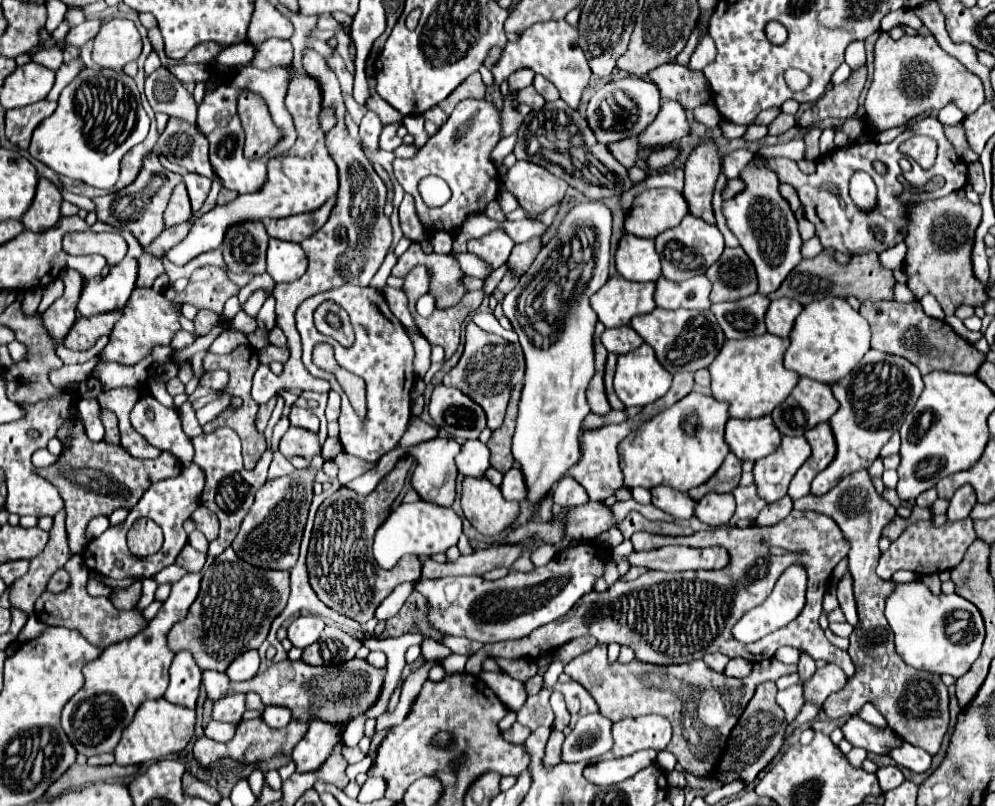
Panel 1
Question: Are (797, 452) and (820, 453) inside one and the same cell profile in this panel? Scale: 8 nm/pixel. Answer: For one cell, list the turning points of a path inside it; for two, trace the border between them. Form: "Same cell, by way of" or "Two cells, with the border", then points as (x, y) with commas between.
Two cells, with the border (788, 495), (789, 484), (795, 477), (797, 470), (811, 457), (811, 447), (803, 436)

